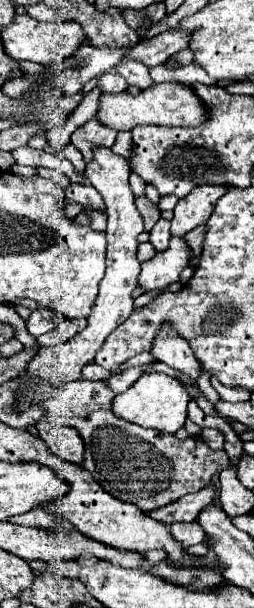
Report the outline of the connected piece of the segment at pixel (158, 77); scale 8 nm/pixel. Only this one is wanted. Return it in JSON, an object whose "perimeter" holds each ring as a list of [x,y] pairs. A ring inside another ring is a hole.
{"perimeter":[[[153,66],[149,72],[155,82],[183,82],[185,80],[185,72],[171,72],[165,66]]]}

